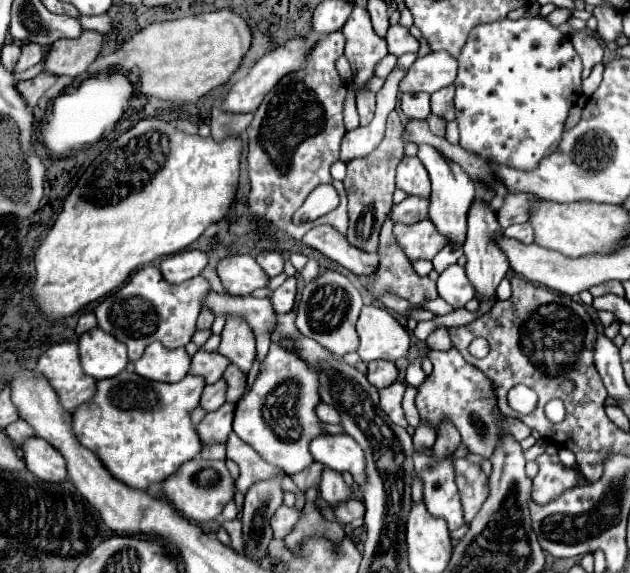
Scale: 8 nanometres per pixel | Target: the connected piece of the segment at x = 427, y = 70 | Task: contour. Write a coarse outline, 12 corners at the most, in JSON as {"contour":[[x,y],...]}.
{"contour":[[448,53],[412,63],[400,93],[434,93],[452,85],[458,63]]}

